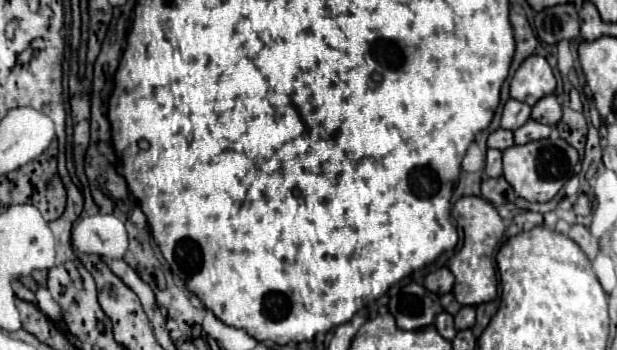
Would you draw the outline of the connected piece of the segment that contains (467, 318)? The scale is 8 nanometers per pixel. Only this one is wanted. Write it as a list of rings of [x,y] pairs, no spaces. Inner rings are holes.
[[[462,307],[454,319],[456,319],[456,329],[470,329],[474,325],[474,307]]]

